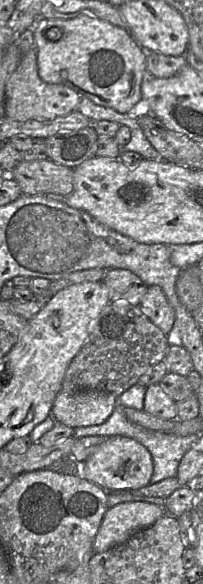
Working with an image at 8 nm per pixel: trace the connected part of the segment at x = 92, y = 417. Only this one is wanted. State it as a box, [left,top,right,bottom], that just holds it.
[51,390,117,428]

